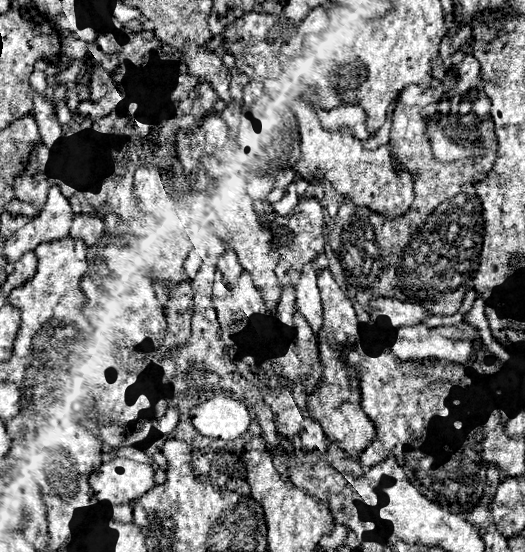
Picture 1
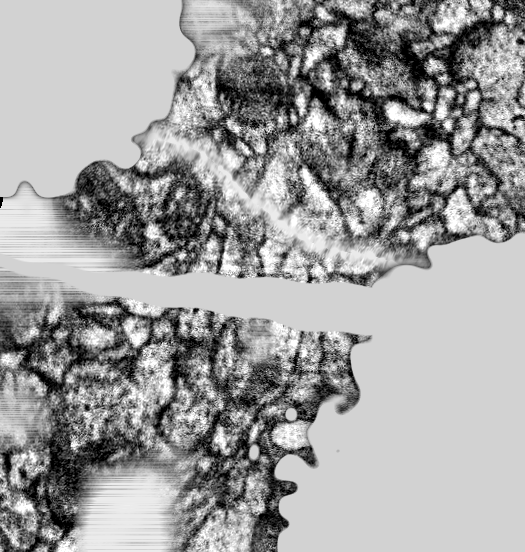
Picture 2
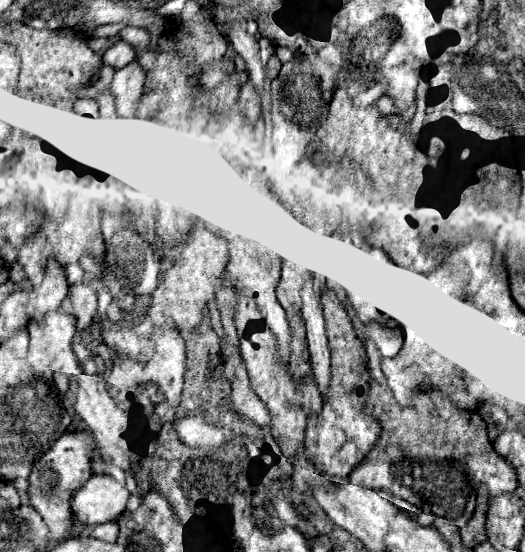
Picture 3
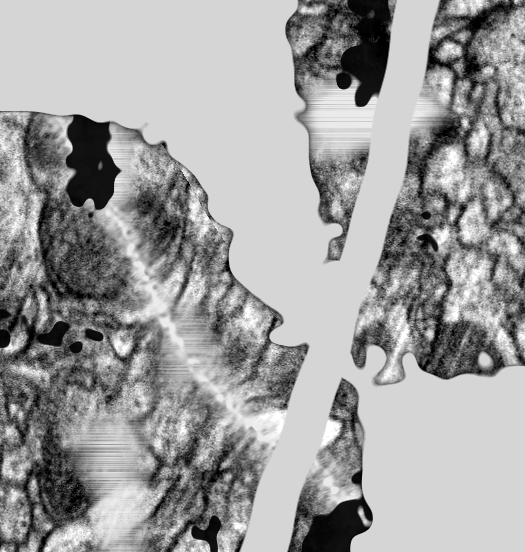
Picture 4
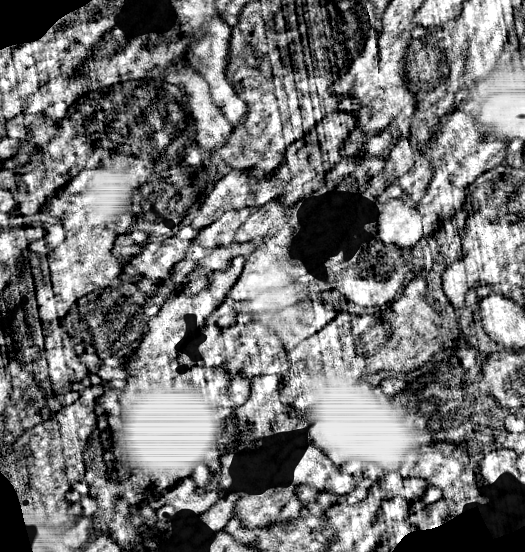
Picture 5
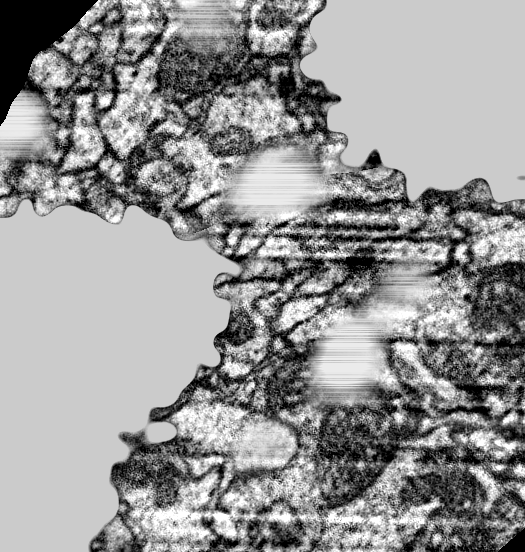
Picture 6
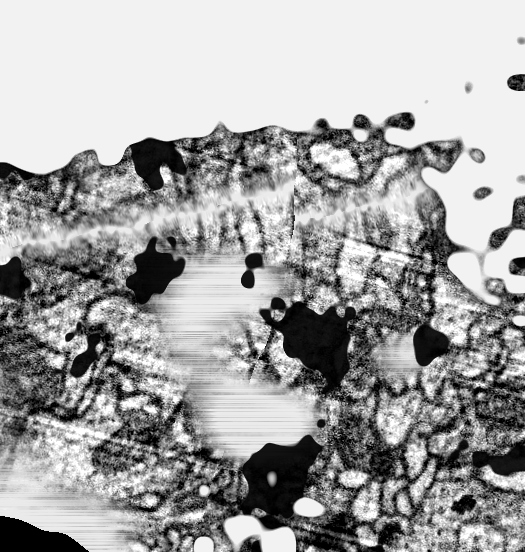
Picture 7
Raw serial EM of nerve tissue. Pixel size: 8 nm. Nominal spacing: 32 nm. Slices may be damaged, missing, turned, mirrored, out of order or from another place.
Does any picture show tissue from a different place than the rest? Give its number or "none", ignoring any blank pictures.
none

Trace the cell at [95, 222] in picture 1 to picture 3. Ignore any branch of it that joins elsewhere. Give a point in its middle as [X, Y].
[80, 303]

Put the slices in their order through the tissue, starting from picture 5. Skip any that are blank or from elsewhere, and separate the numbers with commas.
5, 6, 1, 2, 4, 7, 3

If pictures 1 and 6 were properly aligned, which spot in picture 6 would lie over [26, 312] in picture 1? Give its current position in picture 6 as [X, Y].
[141, 64]

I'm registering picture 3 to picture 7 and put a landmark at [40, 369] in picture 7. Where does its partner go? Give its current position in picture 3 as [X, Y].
[477, 91]

